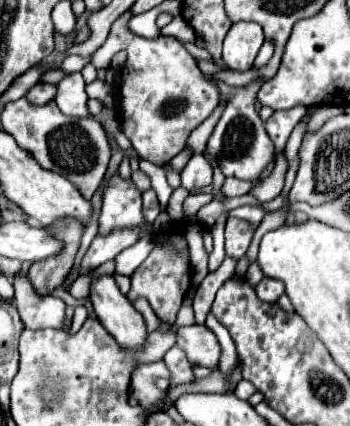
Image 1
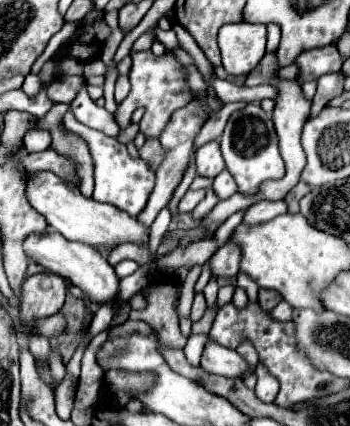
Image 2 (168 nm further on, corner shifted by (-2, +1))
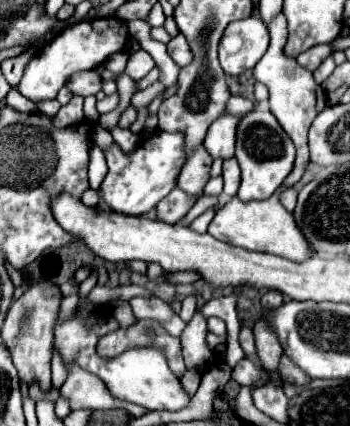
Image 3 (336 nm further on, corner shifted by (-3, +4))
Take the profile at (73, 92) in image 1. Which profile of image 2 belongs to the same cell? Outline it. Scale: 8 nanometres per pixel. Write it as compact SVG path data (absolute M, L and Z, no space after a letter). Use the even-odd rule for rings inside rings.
M80 89L76 101L72 101L70 107L72 107L72 111L74 111L74 115L76 115L76 119L78 119L80 123L84 123L84 125L88 125L88 127L92 127L92 129L102 131L102 133L108 135L108 137L118 137L120 127L116 125L114 115L108 113L104 107L98 107L98 105L88 97L86 89Z

